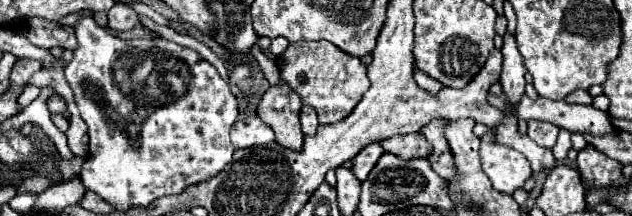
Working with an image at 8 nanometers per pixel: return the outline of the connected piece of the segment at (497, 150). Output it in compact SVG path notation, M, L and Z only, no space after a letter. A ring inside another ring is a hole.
M489 129L481 137L479 157L481 157L483 171L491 179L493 187L501 193L511 195L515 189L523 187L523 183L531 177L531 167L525 155L497 143L493 129Z

